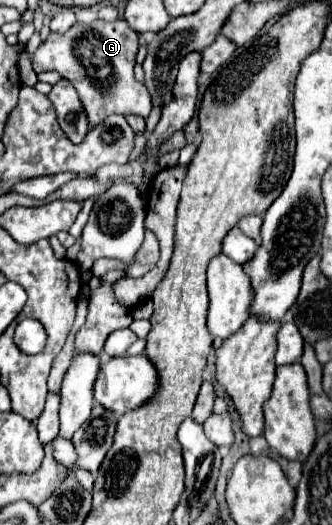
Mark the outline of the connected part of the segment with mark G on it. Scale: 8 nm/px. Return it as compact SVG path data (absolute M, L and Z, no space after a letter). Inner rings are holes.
M123 19L93 21L91 25L77 23L63 35L49 33L45 43L41 43L33 55L35 73L57 71L61 77L67 77L73 83L87 113L89 129L103 123L111 113L134 114L144 119L151 113L149 91L133 77L135 55L139 47L137 33L129 25L115 25L119 21Z

